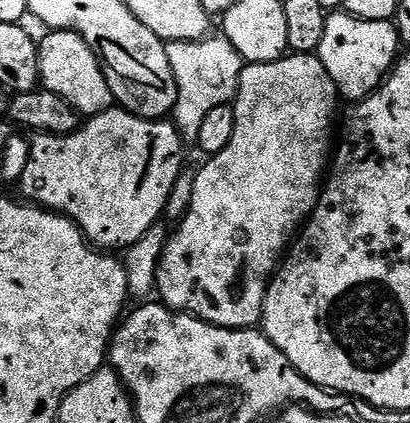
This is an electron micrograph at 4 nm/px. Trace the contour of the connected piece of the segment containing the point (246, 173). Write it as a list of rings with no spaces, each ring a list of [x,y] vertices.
[[[287,54],[281,60],[276,62],[268,62],[267,64],[246,64],[242,70],[242,77],[238,79],[238,95],[232,101],[234,105],[234,113],[236,114],[236,131],[232,133],[232,142],[228,142],[228,146],[224,150],[220,150],[220,154],[209,157],[205,162],[206,165],[198,172],[198,177],[194,180],[194,189],[190,192],[190,209],[186,212],[186,217],[178,224],[178,229],[173,229],[172,235],[166,241],[166,249],[162,251],[162,261],[158,264],[158,287],[157,295],[160,297],[161,303],[167,308],[172,308],[176,312],[188,312],[191,316],[199,316],[201,320],[207,320],[210,324],[215,324],[221,328],[249,328],[253,329],[255,325],[261,321],[262,307],[266,301],[266,287],[269,286],[271,279],[279,267],[280,261],[283,259],[284,253],[291,247],[292,241],[295,239],[296,233],[305,225],[309,215],[318,205],[319,195],[324,187],[324,173],[328,168],[328,161],[332,156],[332,143],[330,139],[336,136],[336,120],[334,124],[334,107],[340,104],[340,97],[336,86],[332,82],[332,78],[328,74],[328,70],[324,66],[324,62],[316,54]]]

